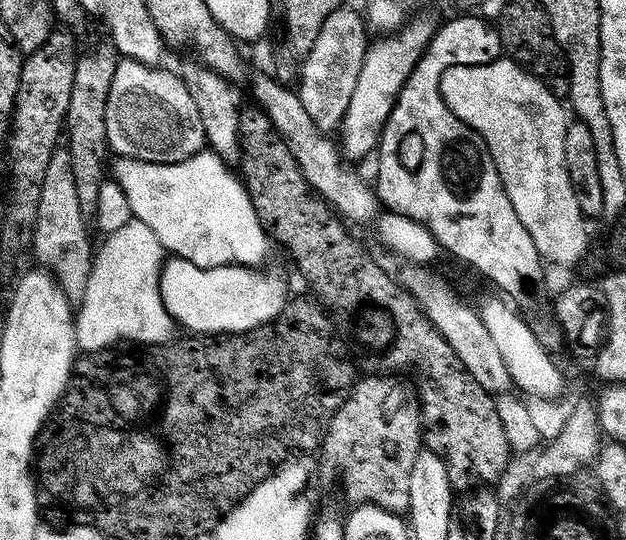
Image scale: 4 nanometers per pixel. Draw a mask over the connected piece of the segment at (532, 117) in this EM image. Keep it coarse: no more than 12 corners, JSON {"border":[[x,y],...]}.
{"border":[[508,56],[447,68],[542,259],[589,246],[562,99]]}

